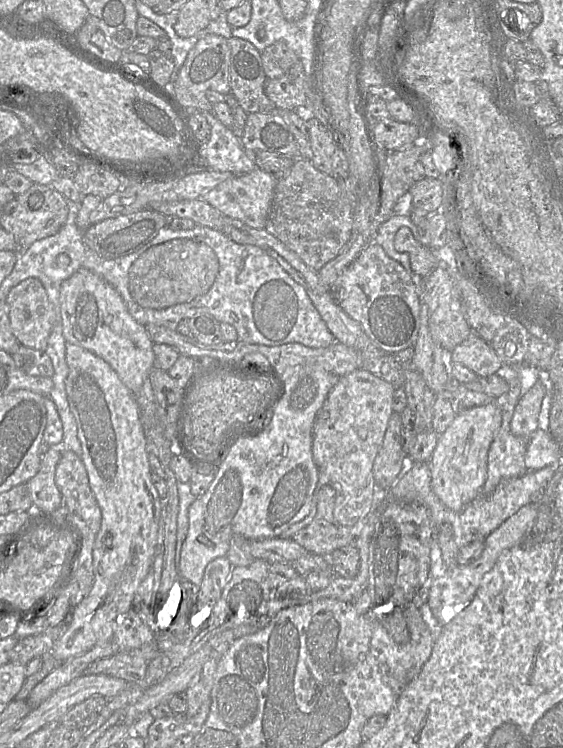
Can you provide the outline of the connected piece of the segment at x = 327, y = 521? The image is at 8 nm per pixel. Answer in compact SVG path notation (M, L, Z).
M329 485L320 487L318 498L312 505L317 509L313 521L297 532L292 540L318 555L330 555L336 549L354 544L351 527L340 524L333 516L334 502L335 490Z

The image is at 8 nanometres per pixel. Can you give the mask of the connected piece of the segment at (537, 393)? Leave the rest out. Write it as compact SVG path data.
M539 379L518 401L510 429L518 437L529 438L538 429L539 412L546 393Z

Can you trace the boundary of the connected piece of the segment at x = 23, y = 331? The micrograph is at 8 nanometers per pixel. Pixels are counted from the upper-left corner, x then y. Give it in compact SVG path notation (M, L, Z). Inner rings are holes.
M37 278L23 280L9 291L5 302L8 306L11 331L18 342L26 347L45 351L48 338L57 323L57 313L42 283Z

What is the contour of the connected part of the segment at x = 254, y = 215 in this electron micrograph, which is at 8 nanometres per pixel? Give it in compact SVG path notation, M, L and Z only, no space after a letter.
M256 168L248 173L232 175L197 199L204 200L223 215L238 219L251 228L264 229L276 181L272 175Z

